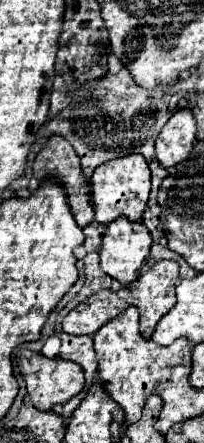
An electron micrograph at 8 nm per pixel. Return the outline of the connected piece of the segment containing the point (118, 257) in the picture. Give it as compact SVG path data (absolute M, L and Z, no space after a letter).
M120 217L106 227L100 251L100 267L122 285L138 279L140 269L150 257L152 237L144 223Z

